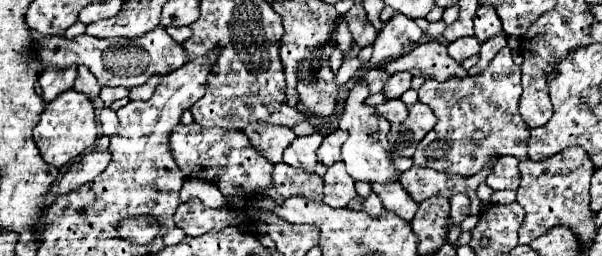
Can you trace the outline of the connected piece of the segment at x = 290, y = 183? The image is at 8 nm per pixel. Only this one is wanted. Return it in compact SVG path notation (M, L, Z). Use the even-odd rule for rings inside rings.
M275 164L273 188L283 200L293 196L305 196L307 200L323 202L323 178L303 172L303 168L291 168L289 164Z

